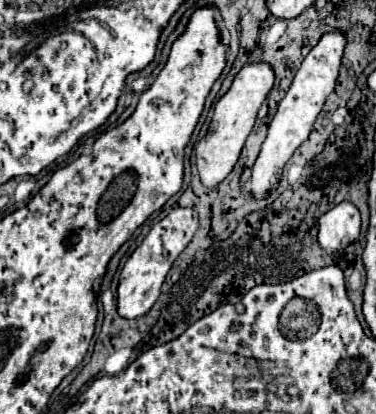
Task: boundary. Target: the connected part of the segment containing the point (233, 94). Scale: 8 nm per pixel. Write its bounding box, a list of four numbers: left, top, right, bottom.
[196,61,274,187]

